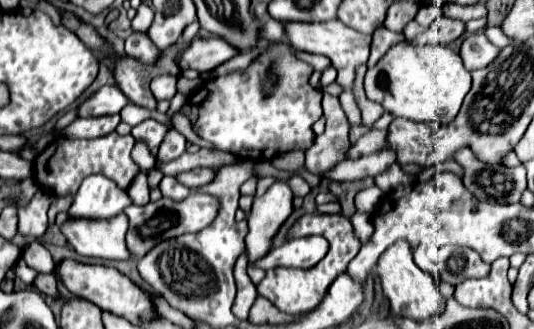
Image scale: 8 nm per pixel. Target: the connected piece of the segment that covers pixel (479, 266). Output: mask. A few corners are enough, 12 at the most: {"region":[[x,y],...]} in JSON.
{"region":[[449,249],[441,279],[459,285],[487,277],[491,265],[473,249]]}

